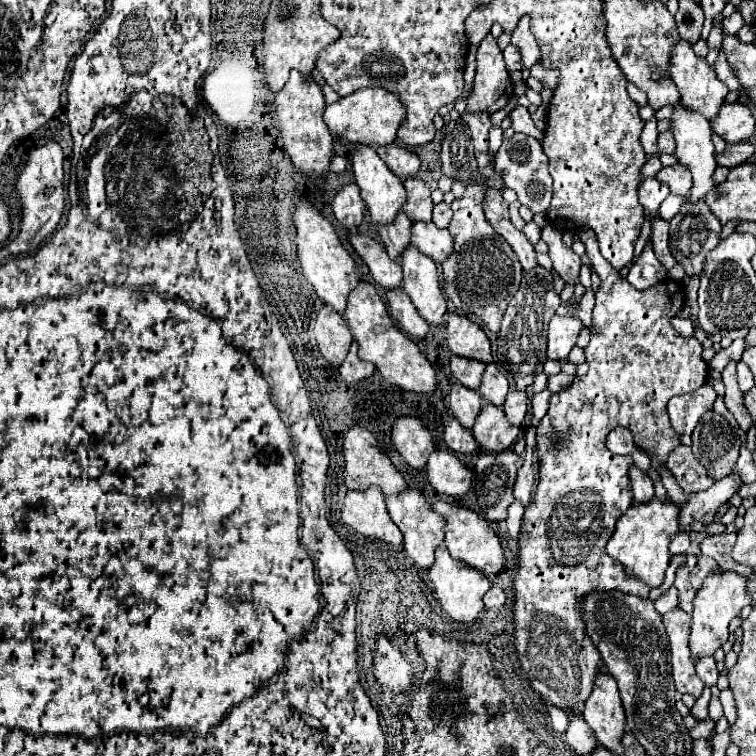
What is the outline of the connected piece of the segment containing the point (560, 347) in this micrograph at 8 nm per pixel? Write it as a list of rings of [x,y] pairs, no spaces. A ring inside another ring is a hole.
[[[553,316],[549,322],[549,340],[547,340],[547,358],[561,360],[567,358],[571,348],[575,346],[575,338],[581,332],[583,324],[579,318],[569,316]]]

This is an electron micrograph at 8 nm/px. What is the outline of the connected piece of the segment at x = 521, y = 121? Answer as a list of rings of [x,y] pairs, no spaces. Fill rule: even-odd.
[[[517,106],[513,112],[511,112],[511,120],[513,120],[513,130],[515,132],[523,132],[523,134],[529,134],[529,136],[535,136],[541,140],[541,132],[535,128],[533,120],[531,120],[531,114],[525,106]]]

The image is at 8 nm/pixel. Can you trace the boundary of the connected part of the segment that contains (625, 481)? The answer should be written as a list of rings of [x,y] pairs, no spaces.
[[[591,230],[579,232],[581,242],[587,248],[587,256],[601,278],[599,290],[595,292],[597,304],[593,308],[591,322],[591,340],[585,348],[589,360],[589,372],[581,378],[575,378],[573,384],[549,398],[549,410],[537,426],[537,452],[539,452],[539,486],[533,496],[533,504],[527,506],[523,514],[523,526],[519,534],[519,554],[517,556],[517,574],[515,574],[515,642],[523,648],[525,642],[539,644],[549,642],[555,634],[559,614],[581,614],[577,606],[579,598],[591,590],[623,590],[639,598],[649,596],[649,588],[639,580],[631,578],[619,562],[609,558],[605,544],[615,530],[617,518],[633,504],[631,486],[629,486],[629,466],[633,466],[631,456],[613,454],[607,448],[607,434],[617,426],[625,424],[635,438],[635,448],[657,458],[665,468],[667,456],[681,444],[679,434],[669,424],[667,402],[669,398],[685,392],[693,392],[707,382],[709,366],[701,358],[703,346],[697,338],[685,338],[673,330],[671,320],[683,310],[685,288],[681,282],[667,278],[647,290],[635,290],[619,271],[611,274],[611,266],[599,254],[595,234]]]

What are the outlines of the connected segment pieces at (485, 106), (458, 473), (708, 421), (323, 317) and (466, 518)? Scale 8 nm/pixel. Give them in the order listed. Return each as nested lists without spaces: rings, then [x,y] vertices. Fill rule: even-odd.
[[[491,34],[481,40],[477,48],[477,72],[473,96],[467,104],[467,110],[487,110],[497,112],[513,98],[513,84],[503,62],[503,54]]]
[[[433,450],[425,466],[427,482],[447,496],[461,496],[471,486],[471,472],[449,450]]]
[[[707,412],[701,418],[693,430],[693,454],[715,480],[733,472],[739,456],[739,440],[725,416]]]
[[[325,304],[315,318],[313,330],[315,330],[317,346],[319,346],[319,352],[323,354],[323,358],[329,364],[339,366],[345,360],[351,340],[353,340],[343,316],[337,314],[333,310],[333,306]]]
[[[435,502],[433,510],[447,520],[445,544],[449,548],[449,554],[455,560],[461,560],[461,562],[477,568],[485,576],[497,576],[497,574],[505,572],[503,546],[501,546],[497,534],[493,532],[493,528],[489,526],[489,522],[485,518],[481,518],[477,512],[473,512],[469,508],[463,508],[457,504],[447,504],[447,502]]]

